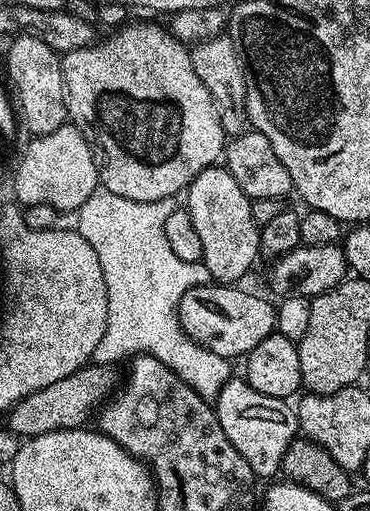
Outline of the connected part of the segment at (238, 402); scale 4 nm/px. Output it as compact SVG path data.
M231 377L227 381L224 389L218 394L216 410L220 429L224 429L228 441L232 441L232 445L236 445L236 453L240 453L240 457L244 457L244 461L248 461L248 465L252 465L255 476L262 477L262 475L274 474L277 476L282 469L284 453L288 453L288 445L292 445L292 441L299 438L300 435L297 410L285 399L256 393L256 389L252 389L252 385L242 377Z

